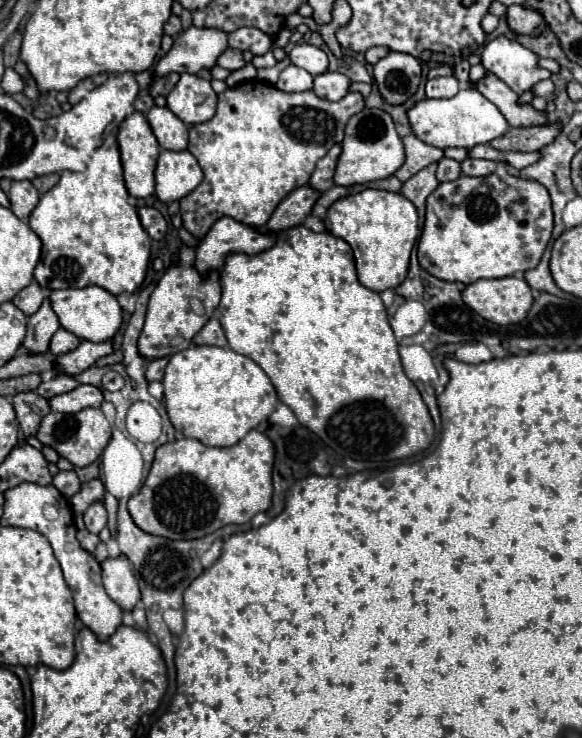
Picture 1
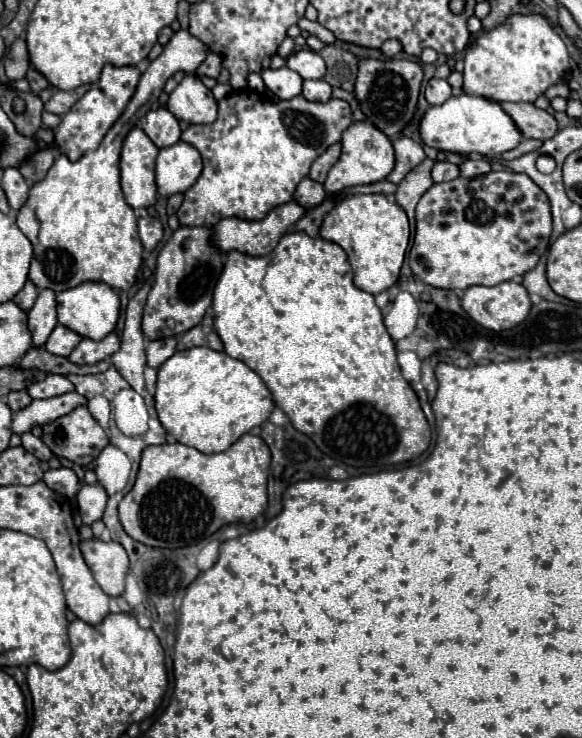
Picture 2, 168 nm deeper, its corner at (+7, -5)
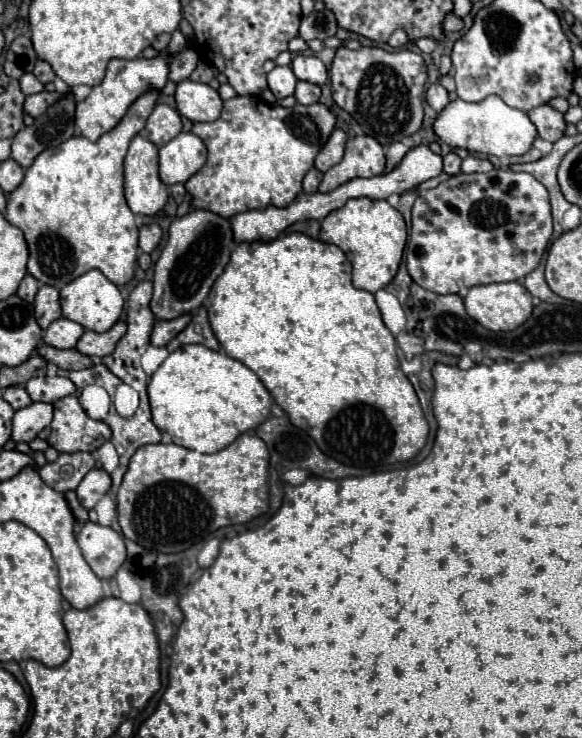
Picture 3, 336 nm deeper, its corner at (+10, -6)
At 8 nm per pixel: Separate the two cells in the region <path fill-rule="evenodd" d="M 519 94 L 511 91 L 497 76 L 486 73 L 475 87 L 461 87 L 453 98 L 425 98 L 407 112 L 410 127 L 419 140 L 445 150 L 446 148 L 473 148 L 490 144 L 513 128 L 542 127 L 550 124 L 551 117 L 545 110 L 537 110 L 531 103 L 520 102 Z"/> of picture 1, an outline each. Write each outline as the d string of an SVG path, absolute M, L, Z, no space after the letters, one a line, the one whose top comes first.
M486 73L475 83L475 87L499 108L510 127L530 128L550 124L551 117L545 110L537 110L531 103L520 102L520 95L511 91L497 76Z
M461 87L453 98L425 98L407 112L410 127L419 140L445 150L446 148L473 148L479 144L490 144L509 131L509 123L503 113L476 89Z

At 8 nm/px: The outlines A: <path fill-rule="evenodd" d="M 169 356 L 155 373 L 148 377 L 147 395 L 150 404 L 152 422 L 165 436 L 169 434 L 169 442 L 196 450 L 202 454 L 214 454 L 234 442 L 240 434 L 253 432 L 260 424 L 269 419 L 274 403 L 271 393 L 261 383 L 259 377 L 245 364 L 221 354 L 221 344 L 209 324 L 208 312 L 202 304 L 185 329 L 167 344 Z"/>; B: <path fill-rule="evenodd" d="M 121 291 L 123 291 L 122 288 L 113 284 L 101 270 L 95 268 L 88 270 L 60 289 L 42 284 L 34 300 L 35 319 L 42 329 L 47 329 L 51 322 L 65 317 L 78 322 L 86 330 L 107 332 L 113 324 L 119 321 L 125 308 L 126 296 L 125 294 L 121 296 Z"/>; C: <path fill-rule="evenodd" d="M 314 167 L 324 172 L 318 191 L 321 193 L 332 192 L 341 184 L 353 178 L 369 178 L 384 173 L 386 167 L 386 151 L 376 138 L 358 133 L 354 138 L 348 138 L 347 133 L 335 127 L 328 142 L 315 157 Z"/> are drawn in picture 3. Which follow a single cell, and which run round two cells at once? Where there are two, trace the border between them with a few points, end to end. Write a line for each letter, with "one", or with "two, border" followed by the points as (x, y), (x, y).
A: two, border (214, 350), (202, 343), (187, 343), (180, 345), (170, 353)
B: two, border (60, 289), (59, 303), (62, 316)
C: two, border (348, 138), (340, 160), (324, 173)

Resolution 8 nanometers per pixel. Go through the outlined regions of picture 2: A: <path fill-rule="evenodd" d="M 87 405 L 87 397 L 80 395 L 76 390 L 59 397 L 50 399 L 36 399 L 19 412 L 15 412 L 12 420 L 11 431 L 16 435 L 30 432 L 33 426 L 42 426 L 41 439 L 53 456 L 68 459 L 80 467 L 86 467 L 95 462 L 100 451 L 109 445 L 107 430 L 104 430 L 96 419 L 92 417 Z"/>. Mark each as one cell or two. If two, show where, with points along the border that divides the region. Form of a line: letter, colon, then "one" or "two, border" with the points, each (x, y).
A: two, border (85, 406), (79, 404), (69, 412), (40, 425)

